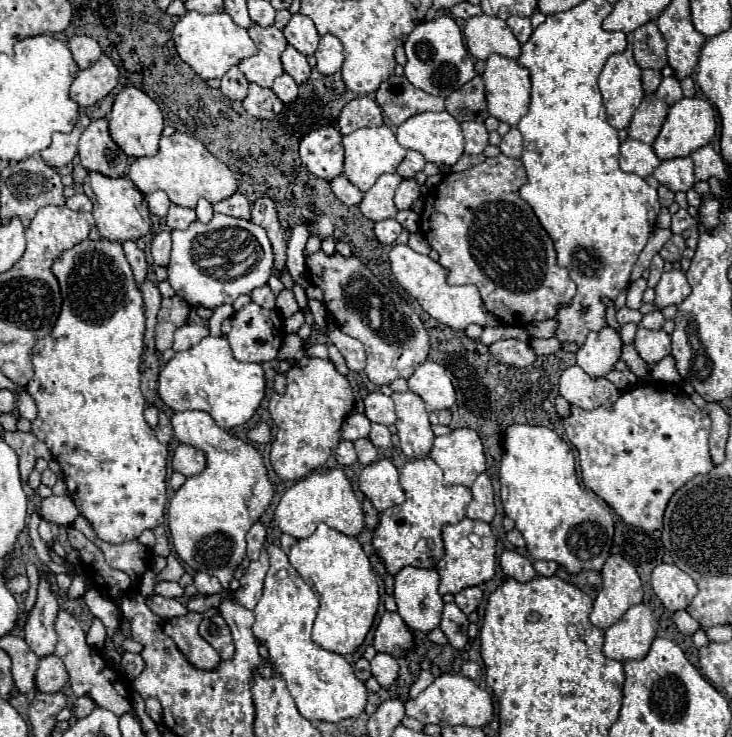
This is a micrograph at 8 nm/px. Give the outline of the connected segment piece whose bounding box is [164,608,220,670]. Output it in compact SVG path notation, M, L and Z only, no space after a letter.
M211 608L206 614L188 612L180 618L170 618L164 624L164 632L176 642L178 650L188 658L188 662L196 668L210 670L220 662L218 652L198 634L198 624L204 618L211 618L219 613L216 608Z

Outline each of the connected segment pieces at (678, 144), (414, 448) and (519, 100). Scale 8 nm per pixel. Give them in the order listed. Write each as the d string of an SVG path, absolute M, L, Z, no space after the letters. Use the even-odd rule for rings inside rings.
M682 98L680 102L676 102L668 110L666 122L664 122L658 138L654 140L652 148L654 148L654 152L656 152L656 156L660 160L690 156L698 148L706 146L712 140L714 132L716 132L716 118L714 118L712 106L706 100L702 100L702 98Z
M394 392L392 400L396 404L396 428L402 452L410 460L428 458L436 436L432 432L422 398L418 398L414 392Z
M492 54L482 74L486 84L488 112L498 122L516 126L528 114L530 106L530 72L516 60Z

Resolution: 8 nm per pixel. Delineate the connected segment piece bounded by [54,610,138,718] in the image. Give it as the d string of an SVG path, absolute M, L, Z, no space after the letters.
M64 610L58 612L58 618L56 618L56 632L58 632L58 644L56 644L56 650L54 654L58 658L62 658L68 674L70 674L70 686L74 690L76 696L88 696L94 700L96 706L100 708L106 708L110 712L114 712L116 716L122 716L122 714L134 714L134 718L138 718L136 710L132 708L132 702L130 702L130 692L126 688L126 682L120 680L120 676L116 674L116 670L104 660L104 656L100 654L100 650L92 648L86 644L86 636L80 628L80 624L76 622L76 618Z

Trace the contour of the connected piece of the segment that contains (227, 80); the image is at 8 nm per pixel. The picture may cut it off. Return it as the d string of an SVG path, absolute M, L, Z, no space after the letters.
M232 66L224 78L222 78L222 86L220 92L230 98L230 100L244 100L248 94L248 80L246 76L238 70L238 66Z

